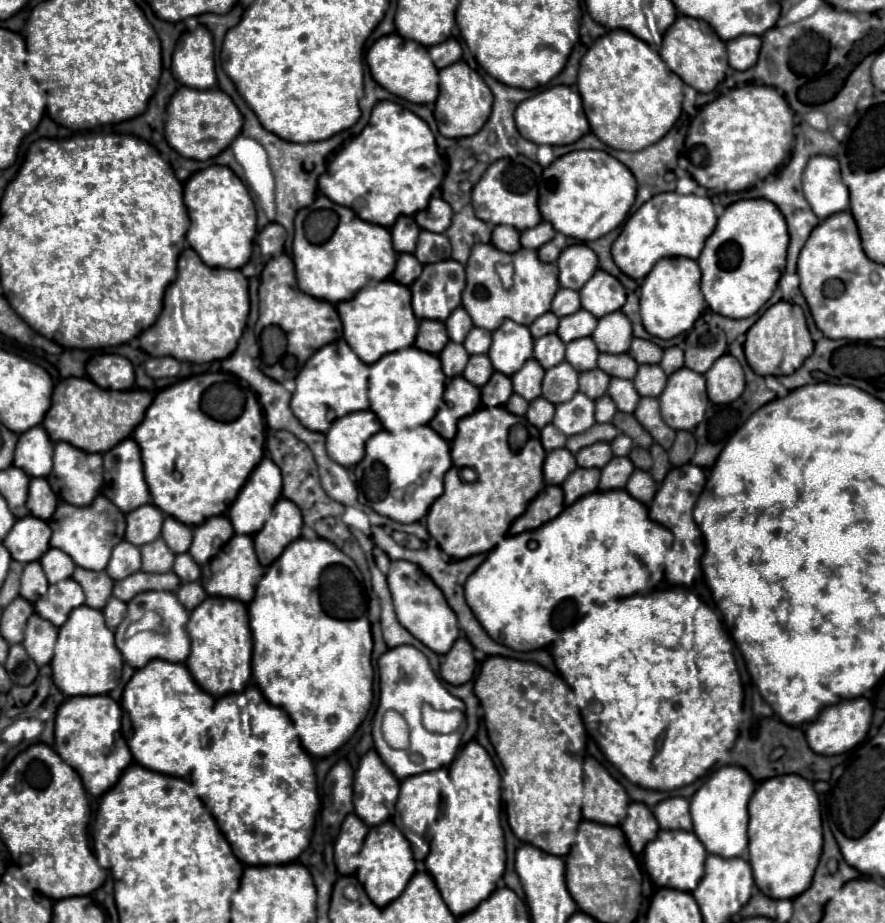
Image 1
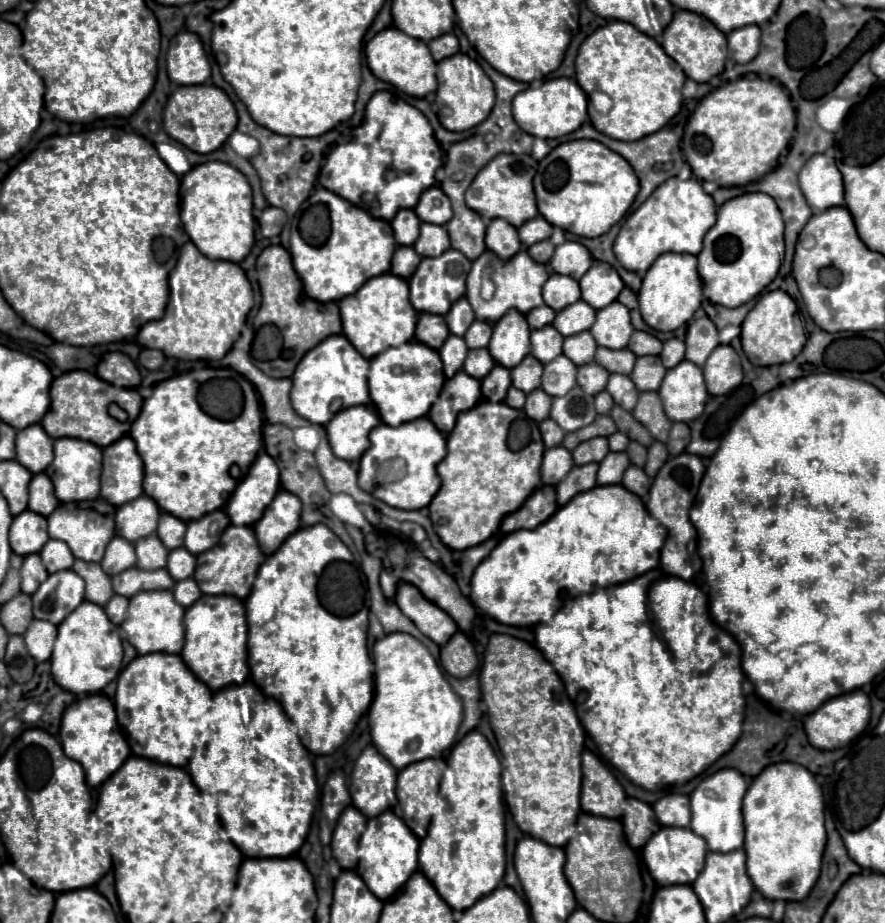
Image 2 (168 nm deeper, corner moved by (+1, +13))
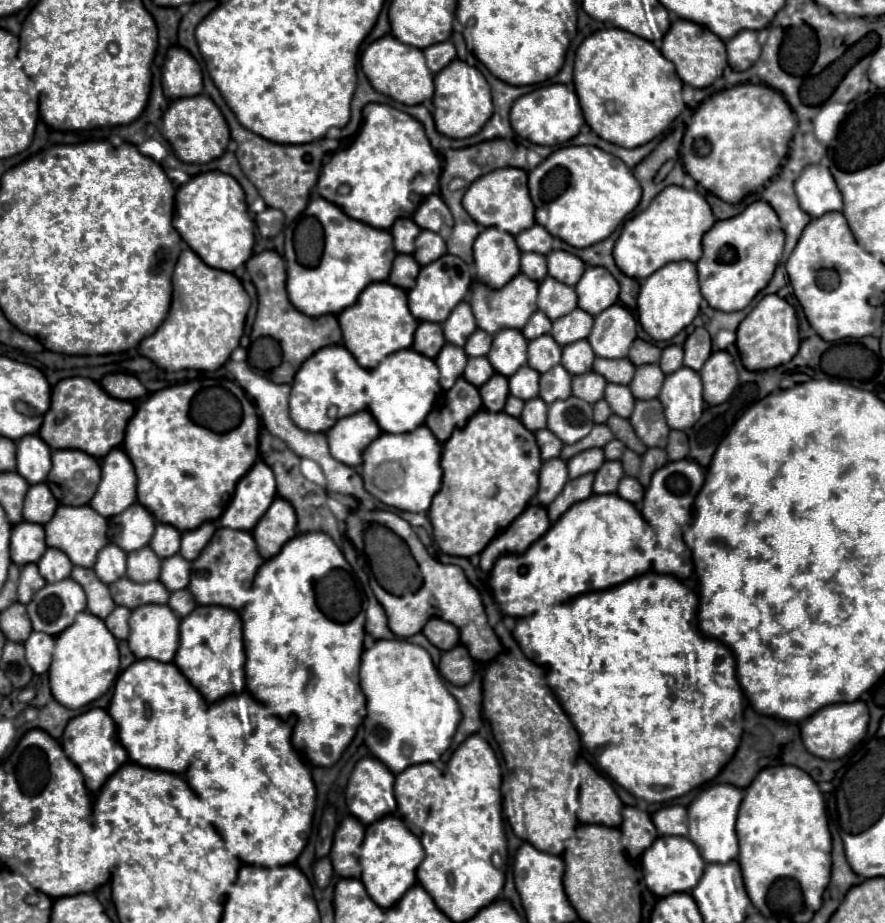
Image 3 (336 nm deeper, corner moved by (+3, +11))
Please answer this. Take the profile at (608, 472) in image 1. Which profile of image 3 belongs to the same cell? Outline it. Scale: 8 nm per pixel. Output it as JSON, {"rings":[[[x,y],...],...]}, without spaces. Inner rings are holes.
{"rings":[[[604,461],[604,465],[596,471],[596,481],[594,481],[594,493],[616,493],[616,487],[620,479],[624,477],[624,469],[620,461]]]}

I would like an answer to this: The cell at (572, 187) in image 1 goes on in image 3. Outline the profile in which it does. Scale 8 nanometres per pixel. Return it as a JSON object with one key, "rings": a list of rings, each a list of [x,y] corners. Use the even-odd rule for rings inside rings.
{"rings":[[[570,145],[554,151],[550,157],[546,157],[532,173],[528,173],[528,187],[530,197],[536,205],[536,223],[542,223],[550,235],[560,237],[572,247],[590,247],[602,239],[606,239],[624,219],[630,215],[636,205],[640,203],[642,189],[636,177],[632,175],[632,169],[626,167],[626,163],[594,145]]]}

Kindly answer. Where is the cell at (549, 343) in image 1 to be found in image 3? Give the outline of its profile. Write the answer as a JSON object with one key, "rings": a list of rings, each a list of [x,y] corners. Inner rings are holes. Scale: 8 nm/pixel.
{"rings":[[[542,335],[528,343],[528,365],[538,373],[546,373],[550,367],[560,363],[560,345],[552,335]]]}

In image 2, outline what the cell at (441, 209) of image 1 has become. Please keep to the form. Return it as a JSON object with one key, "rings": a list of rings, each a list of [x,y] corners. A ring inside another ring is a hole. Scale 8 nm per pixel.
{"rings":[[[430,187],[428,191],[424,191],[414,211],[420,217],[420,221],[434,225],[446,225],[452,219],[450,199],[440,187]]]}

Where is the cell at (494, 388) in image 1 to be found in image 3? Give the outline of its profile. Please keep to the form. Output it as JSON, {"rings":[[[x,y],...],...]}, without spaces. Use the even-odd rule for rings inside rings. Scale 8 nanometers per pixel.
{"rings":[[[494,373],[488,383],[480,387],[484,409],[488,411],[502,411],[508,399],[508,379],[500,373]]]}

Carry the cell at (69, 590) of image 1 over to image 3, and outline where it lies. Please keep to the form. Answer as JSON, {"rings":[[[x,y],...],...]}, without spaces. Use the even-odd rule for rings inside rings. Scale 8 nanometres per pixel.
{"rings":[[[68,577],[56,583],[46,583],[46,587],[36,591],[26,609],[34,631],[58,635],[86,609],[86,593],[80,583]]]}

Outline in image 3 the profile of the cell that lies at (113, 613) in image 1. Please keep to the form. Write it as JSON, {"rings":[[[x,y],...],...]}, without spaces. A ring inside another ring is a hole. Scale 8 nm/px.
{"rings":[[[114,607],[114,611],[104,619],[106,627],[116,639],[126,639],[128,637],[128,617],[130,609],[128,607]]]}

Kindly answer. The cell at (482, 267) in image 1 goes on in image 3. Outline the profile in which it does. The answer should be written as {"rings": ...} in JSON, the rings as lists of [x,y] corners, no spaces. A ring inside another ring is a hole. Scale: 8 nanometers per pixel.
{"rings":[[[518,273],[512,281],[508,281],[500,289],[492,289],[492,287],[480,283],[480,281],[474,281],[472,283],[472,293],[470,293],[470,305],[472,305],[472,311],[474,311],[478,327],[484,329],[486,333],[494,335],[502,327],[518,327],[518,329],[522,329],[526,325],[526,321],[530,319],[530,315],[538,309],[536,307],[536,295],[538,295],[538,283],[528,279],[526,275]]]}

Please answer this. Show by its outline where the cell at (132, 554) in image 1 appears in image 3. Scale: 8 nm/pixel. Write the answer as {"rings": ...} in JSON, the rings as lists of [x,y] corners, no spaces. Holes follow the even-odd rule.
{"rings":[[[114,543],[106,545],[98,553],[94,571],[104,583],[114,583],[114,579],[120,579],[126,575],[126,553]]]}

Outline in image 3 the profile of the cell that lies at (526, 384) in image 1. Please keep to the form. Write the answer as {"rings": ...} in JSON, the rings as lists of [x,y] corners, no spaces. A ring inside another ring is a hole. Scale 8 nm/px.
{"rings":[[[524,365],[508,379],[508,383],[510,383],[510,395],[526,401],[538,395],[540,373],[534,371],[530,365]]]}

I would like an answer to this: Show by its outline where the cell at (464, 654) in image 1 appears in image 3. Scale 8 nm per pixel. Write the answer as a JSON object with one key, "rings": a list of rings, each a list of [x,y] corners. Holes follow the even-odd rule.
{"rings":[[[460,643],[450,651],[442,653],[442,661],[438,663],[442,677],[454,685],[466,685],[472,681],[474,675],[474,661],[466,647]]]}

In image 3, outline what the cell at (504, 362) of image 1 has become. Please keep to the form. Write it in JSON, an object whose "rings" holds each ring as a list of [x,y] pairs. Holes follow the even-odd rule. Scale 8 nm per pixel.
{"rings":[[[502,329],[494,335],[492,349],[488,353],[488,359],[496,373],[500,375],[514,375],[518,367],[526,365],[526,349],[528,341],[518,329]]]}

